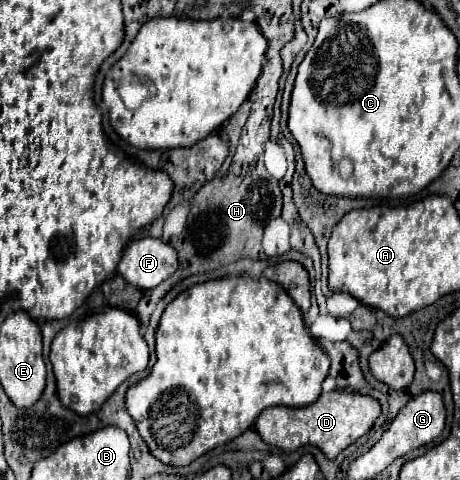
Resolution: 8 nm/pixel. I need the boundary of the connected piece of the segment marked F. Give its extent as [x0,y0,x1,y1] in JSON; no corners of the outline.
[119,237,179,289]

